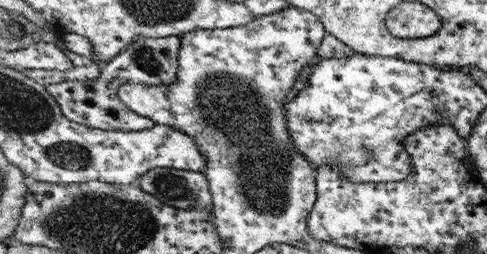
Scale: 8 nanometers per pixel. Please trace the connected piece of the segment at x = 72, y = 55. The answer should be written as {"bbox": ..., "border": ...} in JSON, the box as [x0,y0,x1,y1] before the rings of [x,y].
{"bbox":[25,45,103,85],"border":[[[65,45],[64,52],[66,52],[66,56],[68,56],[74,64],[73,72],[64,72],[64,74],[46,74],[44,70],[32,70],[31,68],[27,68],[27,70],[25,70],[26,74],[36,80],[42,78],[42,80],[44,80],[42,84],[46,85],[61,83],[62,81],[90,80],[90,78],[96,80],[96,78],[100,78],[103,67],[100,67],[92,58],[69,50]]]}

